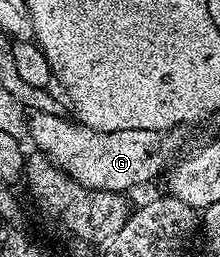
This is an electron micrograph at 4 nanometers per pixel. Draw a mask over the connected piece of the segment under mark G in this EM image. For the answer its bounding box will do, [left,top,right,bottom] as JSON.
[28,112,182,193]

